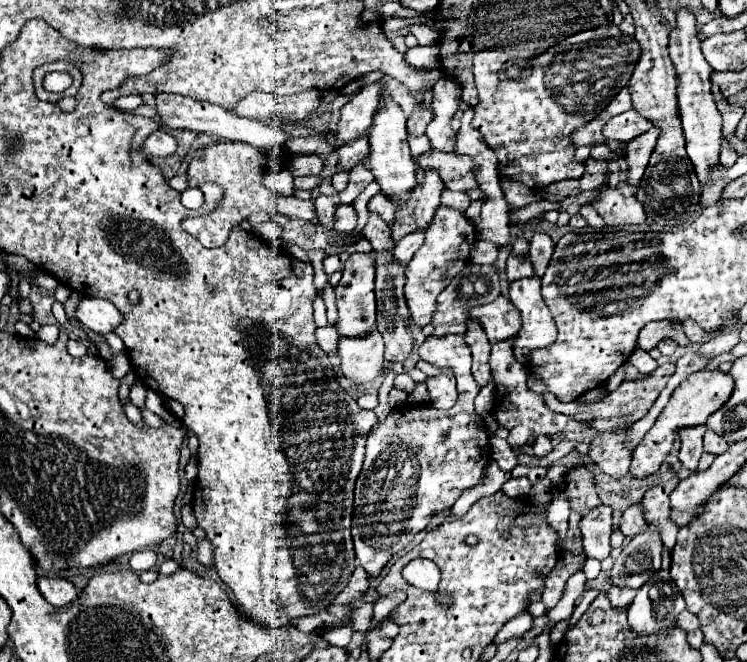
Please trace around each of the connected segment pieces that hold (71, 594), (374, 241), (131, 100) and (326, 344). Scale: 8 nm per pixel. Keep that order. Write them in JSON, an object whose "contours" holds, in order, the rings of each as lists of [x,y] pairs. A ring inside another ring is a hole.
{"contours":[[[[42,576],[38,580],[38,588],[40,588],[42,596],[50,604],[54,604],[58,608],[70,604],[76,598],[76,594],[78,594],[76,586],[70,580],[66,580],[66,578],[48,578],[48,576]]],[[[372,212],[368,214],[368,224],[364,226],[364,236],[376,252],[382,252],[386,248],[394,248],[394,242],[390,238],[390,228],[378,214],[372,214]]],[[[122,96],[122,98],[118,98],[118,100],[112,102],[112,106],[118,108],[118,110],[122,110],[122,112],[132,112],[140,104],[142,104],[142,98],[140,96]]],[[[324,326],[324,328],[316,328],[316,342],[324,352],[336,352],[336,340],[340,336],[336,336],[334,326]]]]}

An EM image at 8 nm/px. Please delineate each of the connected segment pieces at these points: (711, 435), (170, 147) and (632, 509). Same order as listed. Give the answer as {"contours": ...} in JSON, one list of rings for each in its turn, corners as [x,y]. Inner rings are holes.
{"contours":[[[[706,430],[706,434],[704,434],[704,452],[712,452],[712,454],[718,456],[718,454],[726,452],[726,446],[728,446],[728,442],[722,436],[718,436],[712,430]]],[[[158,128],[142,146],[142,152],[146,154],[146,158],[154,158],[154,156],[170,156],[174,154],[178,148],[178,140],[164,128]]],[[[636,502],[624,510],[622,520],[620,520],[620,530],[624,536],[636,536],[636,534],[642,534],[648,530],[648,522],[644,518],[644,506],[640,502]]]]}

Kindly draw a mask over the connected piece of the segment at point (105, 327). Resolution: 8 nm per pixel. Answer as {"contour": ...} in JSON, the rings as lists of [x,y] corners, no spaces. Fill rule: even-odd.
{"contour":[[[84,296],[78,302],[76,318],[86,328],[90,328],[98,334],[108,334],[122,322],[122,314],[114,308],[114,304],[102,300],[102,298],[88,298],[88,296]]]}

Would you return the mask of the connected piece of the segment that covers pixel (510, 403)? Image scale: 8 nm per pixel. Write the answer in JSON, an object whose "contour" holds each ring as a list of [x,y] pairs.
{"contour":[[[496,342],[492,346],[492,352],[490,352],[490,368],[494,372],[494,382],[496,382],[496,402],[494,402],[494,412],[496,412],[496,420],[500,426],[506,426],[510,436],[508,436],[508,444],[512,448],[516,446],[522,446],[528,442],[528,438],[534,434],[534,436],[540,436],[540,434],[556,434],[556,432],[562,432],[568,418],[564,414],[554,414],[550,412],[540,394],[534,394],[532,390],[528,390],[526,386],[526,378],[528,378],[528,372],[526,372],[526,366],[520,364],[514,354],[512,354],[512,344],[510,342]]]}

